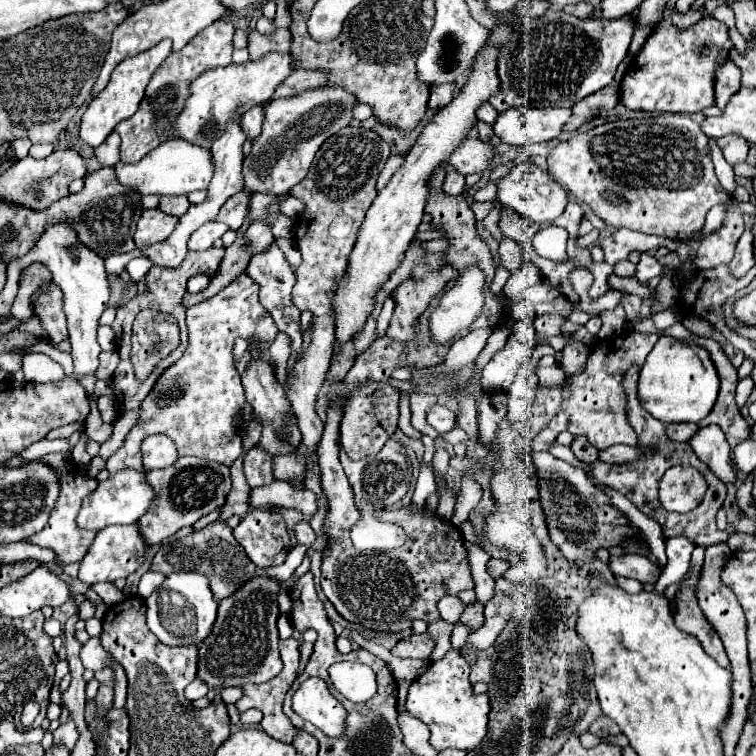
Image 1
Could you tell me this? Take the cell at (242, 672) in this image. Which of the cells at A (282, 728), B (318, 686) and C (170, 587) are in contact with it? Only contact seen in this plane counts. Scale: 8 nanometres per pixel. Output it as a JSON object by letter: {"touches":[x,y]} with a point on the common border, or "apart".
{"A":{"touches":[275,675]},"B":"apart","C":{"touches":[212,626]}}

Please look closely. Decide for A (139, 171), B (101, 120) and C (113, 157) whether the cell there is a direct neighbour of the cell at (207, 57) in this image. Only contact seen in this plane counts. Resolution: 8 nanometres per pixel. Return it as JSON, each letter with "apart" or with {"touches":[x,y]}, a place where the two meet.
{"A":{"touches":[148,152]},"B":{"touches":[144,90]},"C":{"touches":[120,144]}}

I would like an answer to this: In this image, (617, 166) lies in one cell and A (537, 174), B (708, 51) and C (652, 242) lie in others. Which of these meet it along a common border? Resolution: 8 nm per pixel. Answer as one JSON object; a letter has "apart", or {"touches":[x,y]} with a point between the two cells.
{"A":{"touches":[561,184]},"B":{"touches":[665,113]},"C":{"touches":[648,233]}}

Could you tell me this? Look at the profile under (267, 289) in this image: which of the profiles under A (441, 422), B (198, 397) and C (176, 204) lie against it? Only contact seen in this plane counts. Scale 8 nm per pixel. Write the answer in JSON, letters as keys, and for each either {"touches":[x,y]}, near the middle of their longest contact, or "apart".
{"A":"apart","B":{"touches":[260,302]},"C":"apart"}

